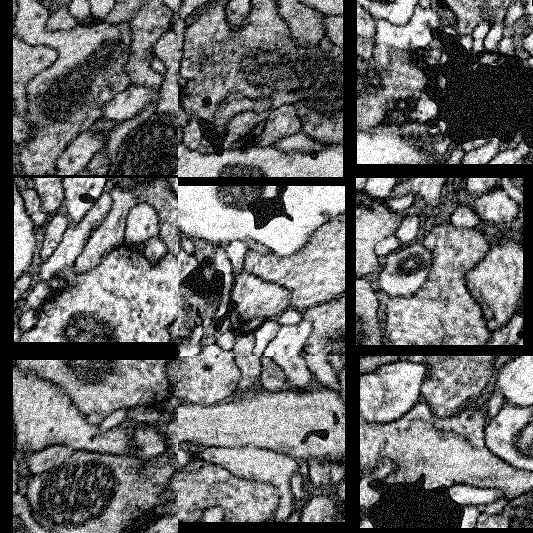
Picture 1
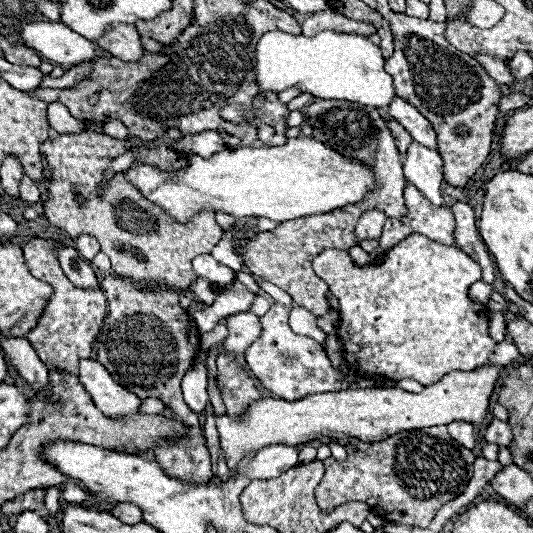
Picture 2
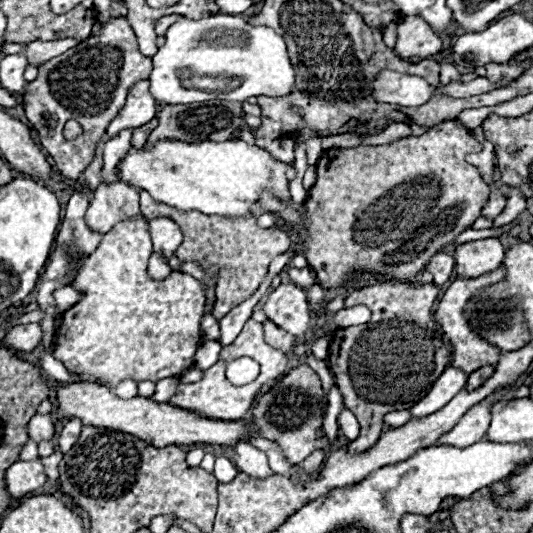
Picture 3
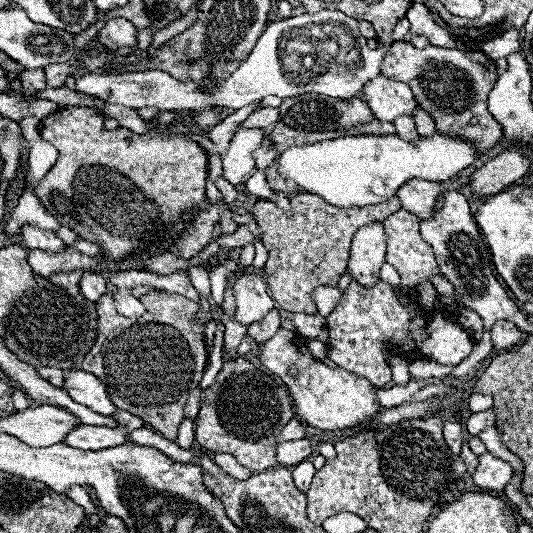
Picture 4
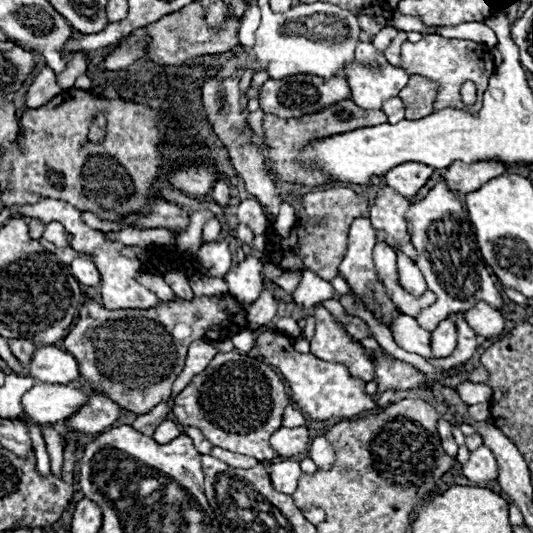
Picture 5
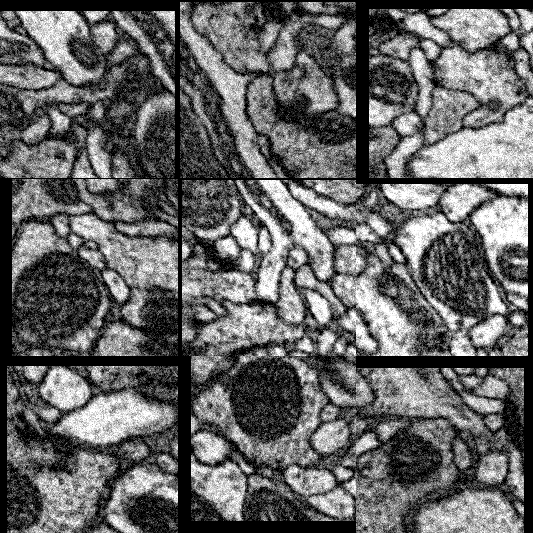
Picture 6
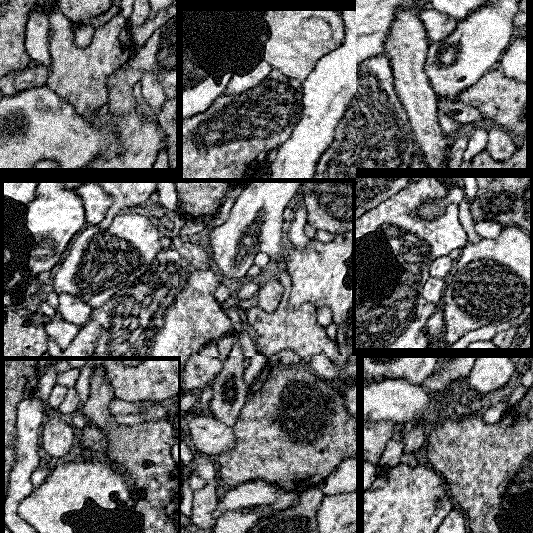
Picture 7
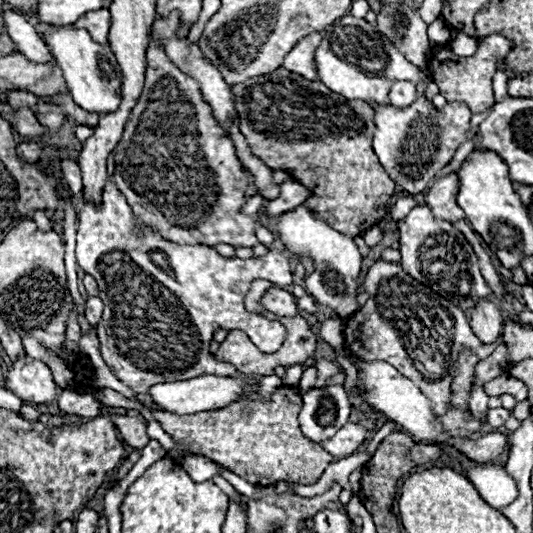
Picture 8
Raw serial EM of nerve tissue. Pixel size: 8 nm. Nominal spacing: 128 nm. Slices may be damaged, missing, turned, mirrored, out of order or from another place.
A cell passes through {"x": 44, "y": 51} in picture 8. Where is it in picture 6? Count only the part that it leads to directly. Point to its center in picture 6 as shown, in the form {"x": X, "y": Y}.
{"x": 24, "y": 78}

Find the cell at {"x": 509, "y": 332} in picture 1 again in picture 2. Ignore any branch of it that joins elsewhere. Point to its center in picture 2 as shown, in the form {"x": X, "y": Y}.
{"x": 26, "y": 360}

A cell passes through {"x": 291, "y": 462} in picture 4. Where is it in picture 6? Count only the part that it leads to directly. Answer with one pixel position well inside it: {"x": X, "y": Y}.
{"x": 330, "y": 437}

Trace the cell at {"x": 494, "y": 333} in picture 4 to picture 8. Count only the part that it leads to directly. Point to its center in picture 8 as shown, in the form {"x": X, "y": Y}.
{"x": 486, "y": 321}

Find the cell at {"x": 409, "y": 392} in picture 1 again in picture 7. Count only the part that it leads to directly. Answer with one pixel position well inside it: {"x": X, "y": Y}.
{"x": 490, "y": 369}

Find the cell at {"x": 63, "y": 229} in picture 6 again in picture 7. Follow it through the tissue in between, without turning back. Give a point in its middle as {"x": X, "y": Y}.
{"x": 489, "y": 230}

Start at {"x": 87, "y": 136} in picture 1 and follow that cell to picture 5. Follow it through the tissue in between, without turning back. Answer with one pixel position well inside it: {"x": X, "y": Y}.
{"x": 372, "y": 79}

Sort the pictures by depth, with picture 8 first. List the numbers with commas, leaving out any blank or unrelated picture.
8, 7, 6, 5, 4, 3, 2, 1

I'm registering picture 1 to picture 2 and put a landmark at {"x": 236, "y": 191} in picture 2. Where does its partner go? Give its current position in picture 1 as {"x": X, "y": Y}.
{"x": 226, "y": 205}

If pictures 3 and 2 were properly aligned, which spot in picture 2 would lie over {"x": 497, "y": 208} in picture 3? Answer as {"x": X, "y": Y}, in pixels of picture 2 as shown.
{"x": 37, "y": 203}

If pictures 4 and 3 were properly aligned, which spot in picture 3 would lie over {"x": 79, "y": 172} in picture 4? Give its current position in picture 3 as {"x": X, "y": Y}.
{"x": 445, "y": 174}

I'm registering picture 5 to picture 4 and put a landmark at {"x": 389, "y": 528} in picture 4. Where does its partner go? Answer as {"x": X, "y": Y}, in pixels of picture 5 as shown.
{"x": 380, "y": 527}

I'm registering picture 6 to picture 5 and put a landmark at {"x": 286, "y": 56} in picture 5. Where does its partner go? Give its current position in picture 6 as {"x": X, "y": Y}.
{"x": 284, "y": 75}

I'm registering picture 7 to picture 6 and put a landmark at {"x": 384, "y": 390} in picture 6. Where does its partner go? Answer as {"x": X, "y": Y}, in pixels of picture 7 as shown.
{"x": 173, "y": 366}

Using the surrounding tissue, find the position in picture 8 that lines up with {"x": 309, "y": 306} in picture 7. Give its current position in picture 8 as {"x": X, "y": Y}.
{"x": 236, "y": 314}

